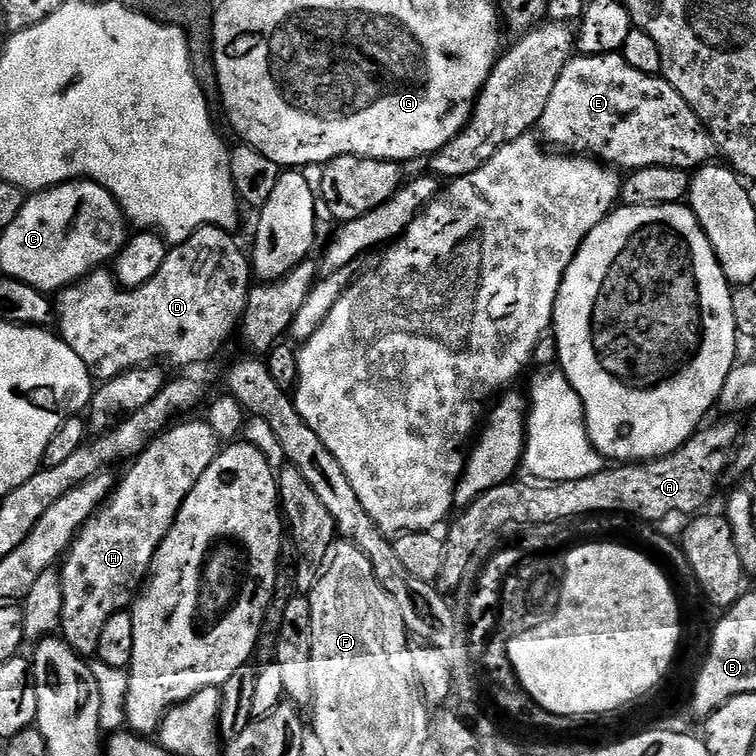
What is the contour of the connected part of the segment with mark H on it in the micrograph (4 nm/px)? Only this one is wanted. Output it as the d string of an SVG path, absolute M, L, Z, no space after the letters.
M203 419L188 420L185 424L180 423L181 422L173 423L167 430L161 432L139 456L131 461L130 467L132 467L132 469L125 474L124 480L122 476L122 479L117 483L112 495L108 497L99 513L90 517L90 519L84 523L84 527L76 533L76 538L72 541L71 548L69 548L62 557L62 563L59 565L58 571L60 573L61 590L64 597L62 598L62 610L58 632L64 641L74 649L79 656L85 658L95 657L96 651L98 650L98 638L102 638L102 629L106 627L106 622L110 618L114 618L114 614L125 611L125 609L135 601L138 595L138 589L145 583L146 577L151 569L152 559L158 550L158 546L164 541L166 534L174 526L178 510L182 510L182 502L186 502L186 498L190 494L190 490L194 490L198 478L202 478L202 474L206 474L208 467L216 461L217 456L219 456L222 451L222 441L216 437L214 430L210 430L210 426Z

